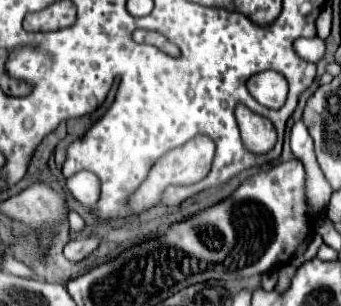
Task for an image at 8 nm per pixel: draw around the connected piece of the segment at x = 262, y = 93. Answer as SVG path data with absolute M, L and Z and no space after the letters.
M274 70L258 72L248 80L250 94L266 108L280 108L288 96L288 82Z

